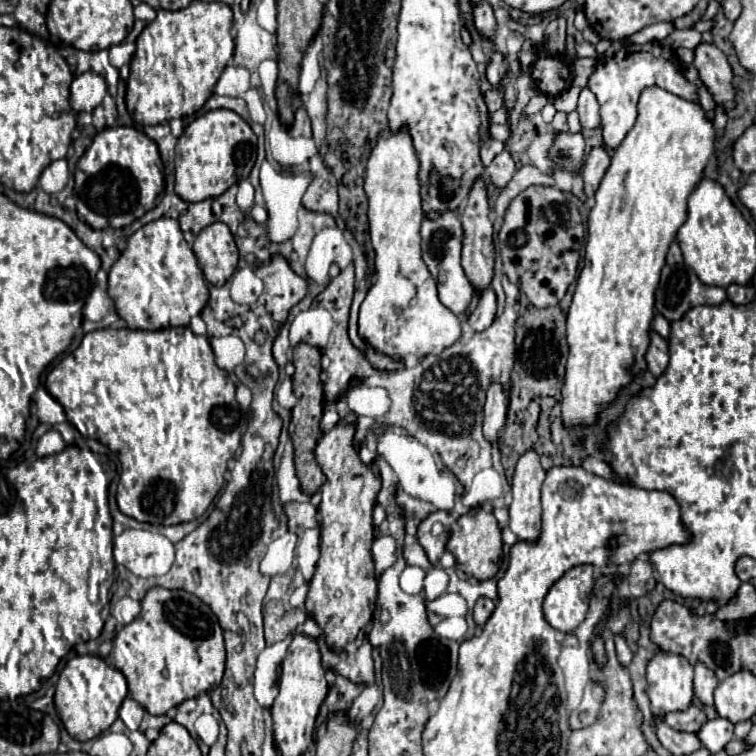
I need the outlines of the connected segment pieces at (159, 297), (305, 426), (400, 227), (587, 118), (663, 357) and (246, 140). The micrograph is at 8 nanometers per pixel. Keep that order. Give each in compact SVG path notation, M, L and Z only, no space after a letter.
M160 217L144 225L128 239L126 249L122 251L120 259L112 265L108 273L108 295L114 299L116 311L126 321L126 325L130 329L142 329L142 331L160 331L166 327L188 327L190 319L200 315L210 299L208 283L196 261L194 251L186 243L178 221L168 217Z
M298 343L294 347L292 363L294 363L296 371L292 375L292 381L294 381L294 393L298 397L298 403L292 409L292 423L296 425L296 431L292 435L292 441L294 441L294 463L296 463L296 475L300 479L302 491L310 493L310 495L316 493L326 483L326 475L318 467L316 455L314 455L316 441L320 437L320 419L322 419L322 413L324 413L324 387L322 387L322 381L320 381L320 373L322 373L320 359L322 359L320 349L310 345L310 343Z
M408 127L380 131L364 175L364 191L370 203L370 237L376 251L376 283L360 305L358 331L374 349L402 359L410 353L418 357L438 355L462 335L460 317L440 303L436 281L420 255L420 223L424 213L418 171L420 161Z
M588 87L582 89L580 101L578 101L578 115L584 129L596 129L600 127L600 115L598 115L598 101L594 93L590 93Z
M654 331L650 335L650 347L648 347L648 353L646 353L646 361L648 361L648 371L654 377L660 377L670 363L668 343L662 341L662 337L658 337L658 333L654 333Z
M216 109L196 117L176 145L176 193L188 203L220 197L232 185L248 179L256 161L256 143L250 125L230 109Z

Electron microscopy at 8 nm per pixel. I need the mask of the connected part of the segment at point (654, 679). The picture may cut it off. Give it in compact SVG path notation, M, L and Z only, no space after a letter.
M656 651L646 665L646 695L652 711L686 711L694 697L694 669L682 655Z

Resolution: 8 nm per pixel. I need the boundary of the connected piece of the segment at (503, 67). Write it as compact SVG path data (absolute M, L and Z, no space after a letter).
M496 51L496 53L492 55L492 59L490 59L490 63L488 63L488 71L486 71L488 81L490 81L494 87L500 87L502 79L506 77L506 73L508 73L508 65L506 65L504 57Z

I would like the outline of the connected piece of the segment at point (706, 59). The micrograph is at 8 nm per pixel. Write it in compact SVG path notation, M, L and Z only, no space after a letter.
M700 43L694 51L696 51L694 67L698 71L698 77L714 97L714 103L724 111L734 109L736 107L734 101L736 91L732 85L734 73L726 55L716 45L708 45L708 43Z

